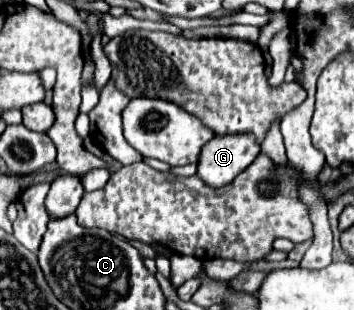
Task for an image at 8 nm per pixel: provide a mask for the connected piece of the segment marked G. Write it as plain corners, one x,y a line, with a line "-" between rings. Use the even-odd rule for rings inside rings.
249,132
213,136
201,150
197,164
197,176
213,186
221,188
241,174
261,152
257,138

